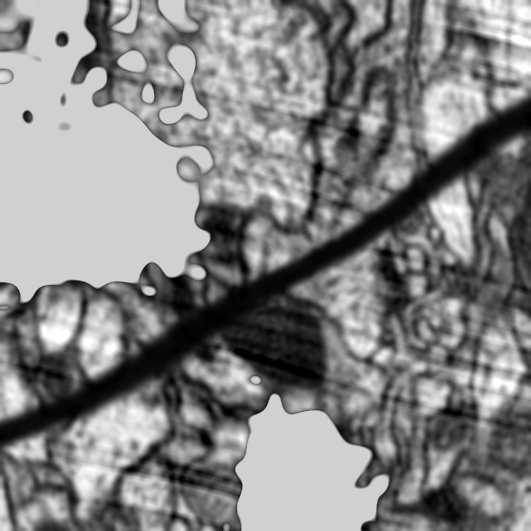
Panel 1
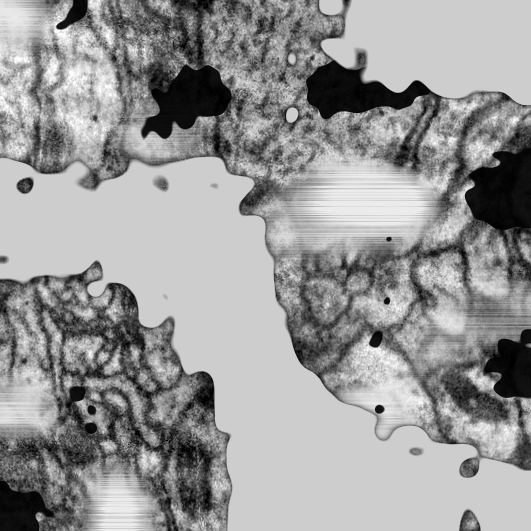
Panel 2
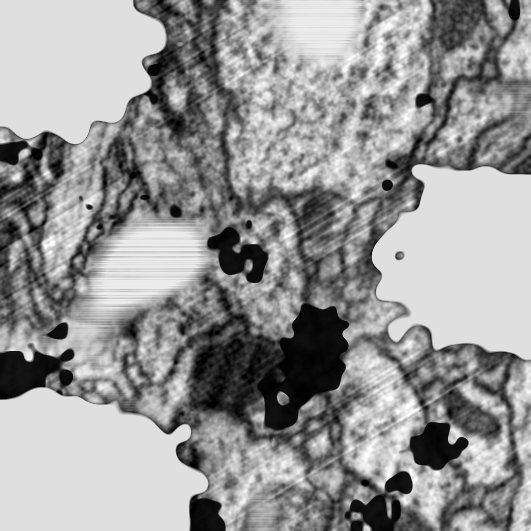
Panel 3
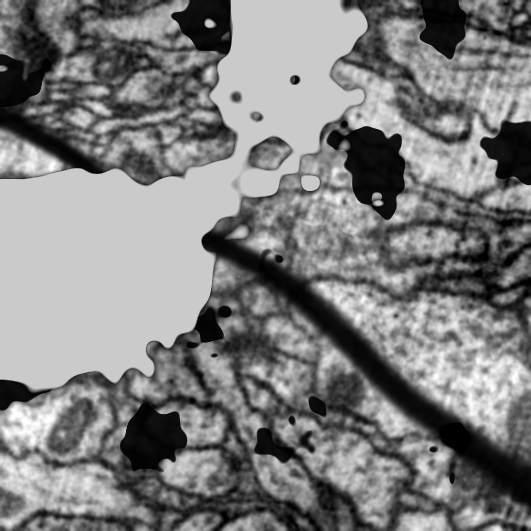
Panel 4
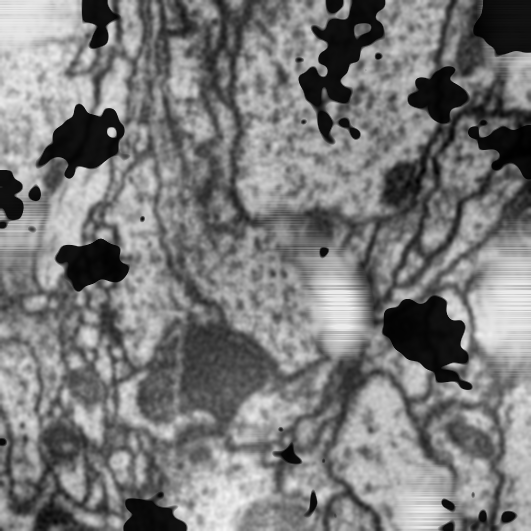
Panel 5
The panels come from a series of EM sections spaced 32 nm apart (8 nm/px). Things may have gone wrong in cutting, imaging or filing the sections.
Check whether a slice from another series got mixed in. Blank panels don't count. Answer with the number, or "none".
none

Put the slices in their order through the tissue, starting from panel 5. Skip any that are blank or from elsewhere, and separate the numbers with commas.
5, 4, 1, 3, 2

